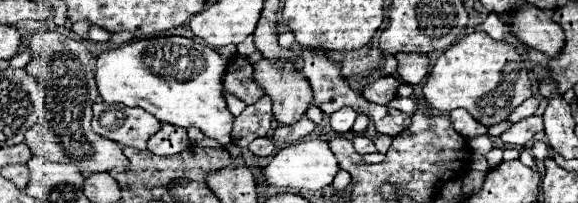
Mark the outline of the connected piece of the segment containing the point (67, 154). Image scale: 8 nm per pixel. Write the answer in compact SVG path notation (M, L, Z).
M56 31L34 33L30 47L34 59L30 59L26 65L26 73L42 83L46 101L44 117L26 131L24 143L30 147L30 151L34 155L42 155L46 161L76 163L84 177L88 177L88 173L124 167L126 157L120 145L94 133L90 127L92 105L98 97L98 89L94 83L94 55L88 51L88 47L82 41L74 41L68 35Z

